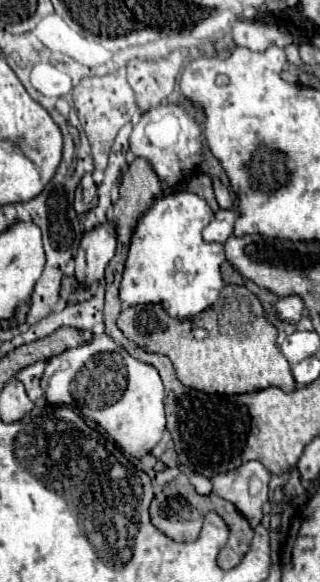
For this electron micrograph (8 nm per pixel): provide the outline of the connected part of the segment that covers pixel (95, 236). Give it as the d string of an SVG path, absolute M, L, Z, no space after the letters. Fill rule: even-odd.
M101 223L83 235L75 253L75 275L83 285L89 287L103 279L105 267L113 259L117 247L115 229L117 227L113 223Z

